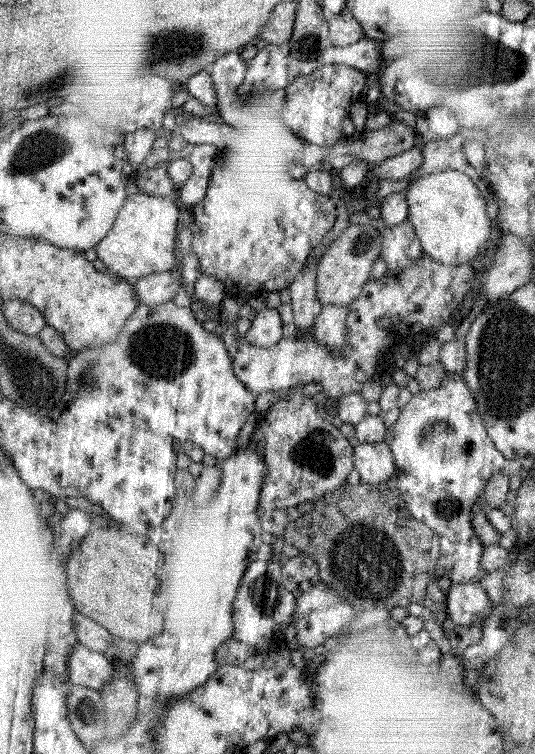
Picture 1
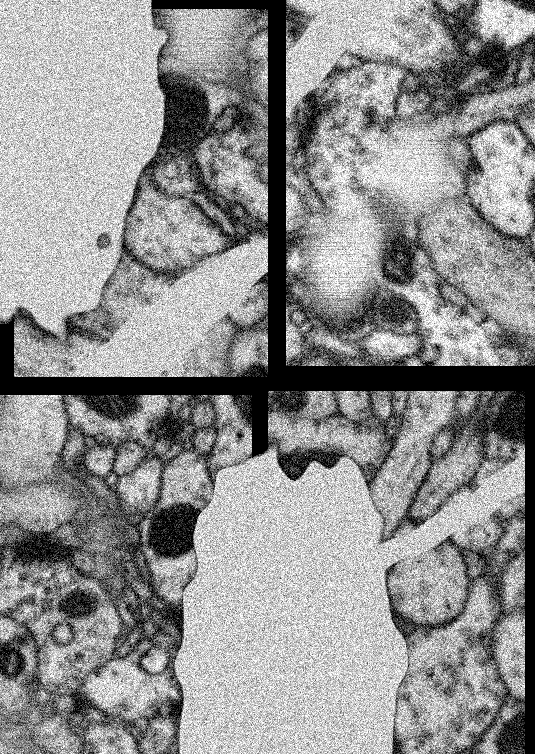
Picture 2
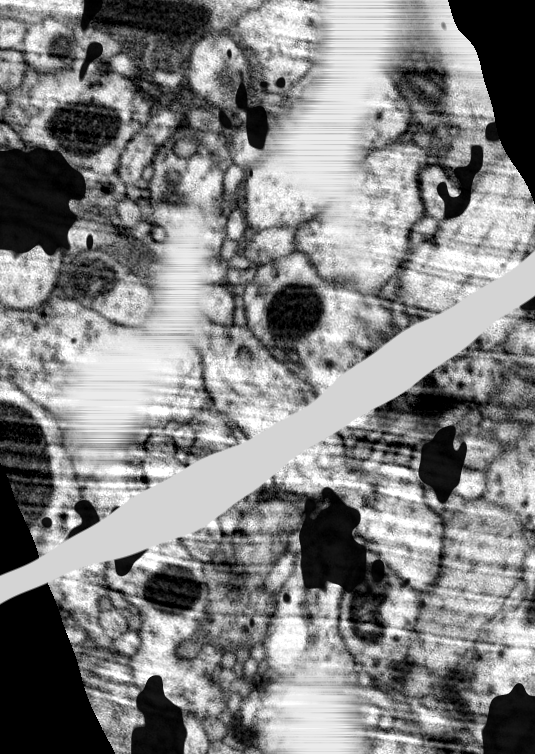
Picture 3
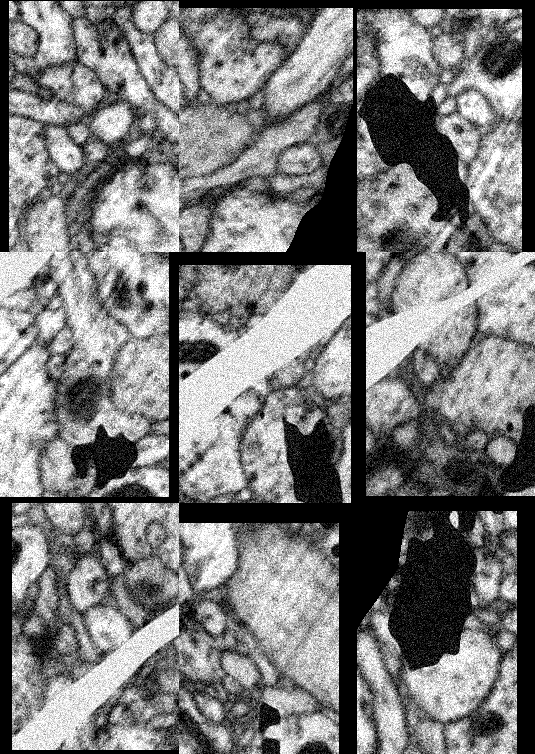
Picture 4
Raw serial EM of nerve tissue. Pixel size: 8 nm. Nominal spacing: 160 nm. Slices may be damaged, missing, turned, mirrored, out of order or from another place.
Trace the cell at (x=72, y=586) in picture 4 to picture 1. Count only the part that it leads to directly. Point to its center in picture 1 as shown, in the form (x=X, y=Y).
(x=267, y=328)

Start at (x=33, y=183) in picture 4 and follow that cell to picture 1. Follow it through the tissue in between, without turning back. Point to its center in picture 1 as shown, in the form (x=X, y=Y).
(x=400, y=248)

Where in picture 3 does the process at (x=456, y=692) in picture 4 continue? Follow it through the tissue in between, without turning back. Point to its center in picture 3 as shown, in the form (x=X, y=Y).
(x=19, y=263)

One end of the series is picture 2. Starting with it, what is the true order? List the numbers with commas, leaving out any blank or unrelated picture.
2, 3, 1, 4

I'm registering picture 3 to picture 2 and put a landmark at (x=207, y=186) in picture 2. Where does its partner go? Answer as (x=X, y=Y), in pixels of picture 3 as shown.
(x=232, y=170)

